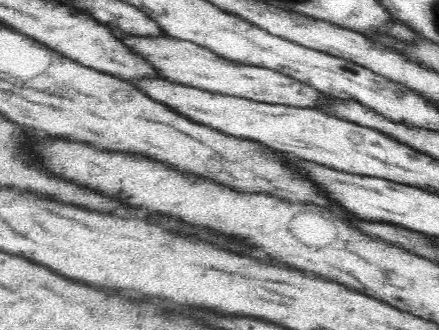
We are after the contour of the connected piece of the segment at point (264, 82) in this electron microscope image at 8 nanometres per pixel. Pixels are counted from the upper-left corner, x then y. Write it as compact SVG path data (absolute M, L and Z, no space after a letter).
M122 35L121 40L128 47L140 52L144 58L148 58L148 63L156 68L160 78L170 82L194 86L200 90L210 90L214 94L226 94L226 96L246 98L246 100L269 103L270 105L318 109L320 111L329 102L329 97L313 86L294 80L275 70L258 66L244 66L240 62L220 58L211 50L196 46L192 42L178 41L170 36L169 38L148 39Z

